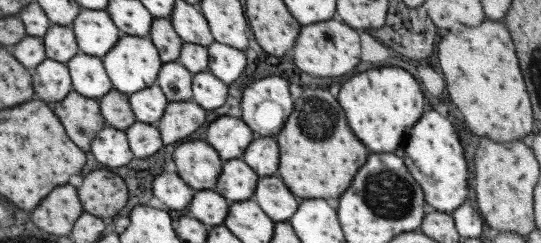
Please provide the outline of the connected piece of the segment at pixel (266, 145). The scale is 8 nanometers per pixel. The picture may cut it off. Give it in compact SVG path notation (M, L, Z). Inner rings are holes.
M255 136L255 140L247 145L241 160L260 177L273 175L277 170L277 144L273 138Z

